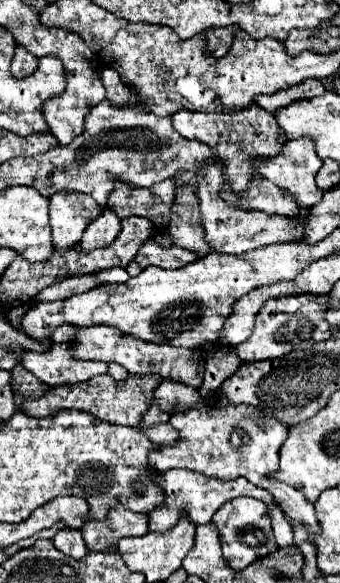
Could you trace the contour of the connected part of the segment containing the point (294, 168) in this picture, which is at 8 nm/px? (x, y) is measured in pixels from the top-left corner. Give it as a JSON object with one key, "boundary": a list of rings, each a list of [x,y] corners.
{"boundary":[[[300,138],[300,140],[288,142],[278,156],[264,160],[260,168],[254,172],[254,176],[266,176],[268,180],[274,180],[274,184],[278,184],[280,188],[288,188],[288,192],[294,192],[294,196],[302,206],[310,208],[318,204],[324,196],[324,192],[314,182],[314,176],[320,168],[322,168],[322,158],[316,154],[316,144],[310,138]]]}

